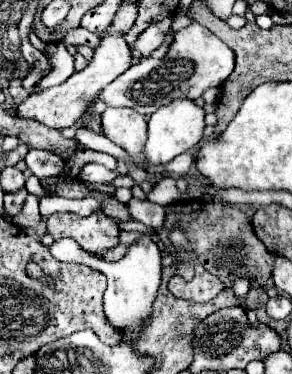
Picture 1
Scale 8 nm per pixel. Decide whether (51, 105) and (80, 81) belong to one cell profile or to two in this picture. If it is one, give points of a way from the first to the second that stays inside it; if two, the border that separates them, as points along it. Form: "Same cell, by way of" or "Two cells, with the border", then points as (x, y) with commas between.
Same cell, by way of (69, 97)

